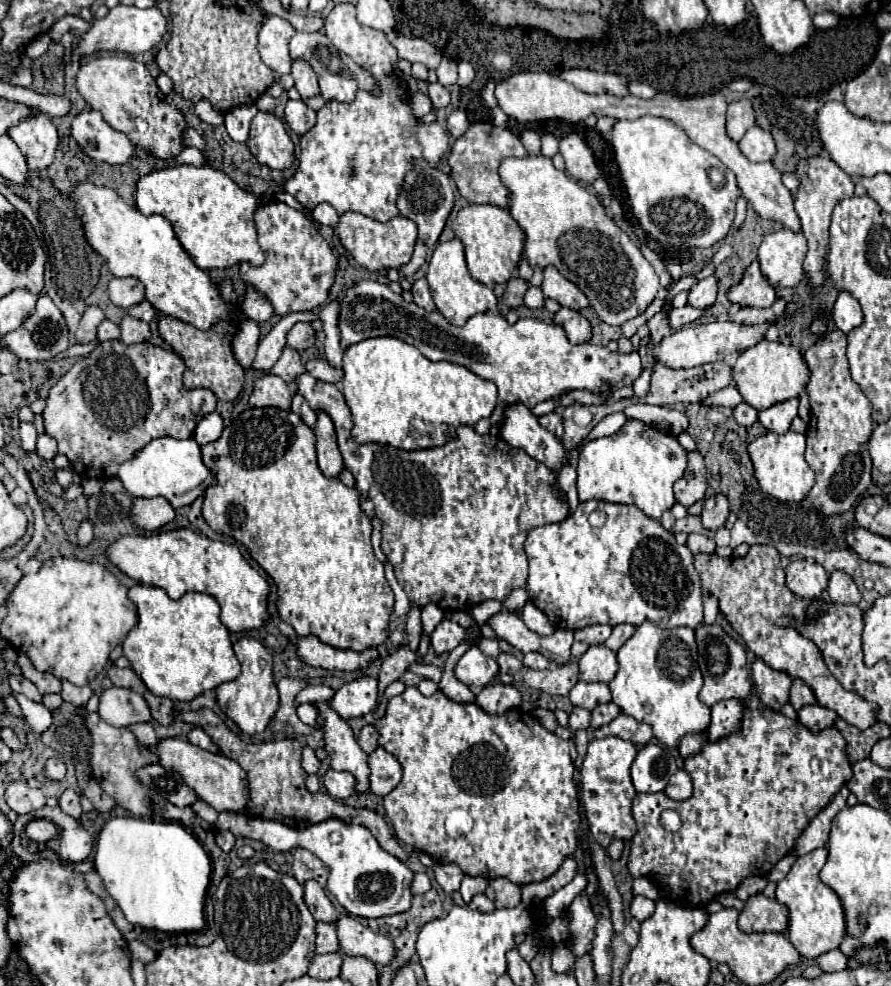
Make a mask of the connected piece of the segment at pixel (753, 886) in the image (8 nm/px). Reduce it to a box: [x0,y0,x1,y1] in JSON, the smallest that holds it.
[732,876,768,900]

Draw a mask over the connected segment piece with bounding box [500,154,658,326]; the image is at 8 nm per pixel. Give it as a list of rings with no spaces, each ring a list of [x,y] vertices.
[[[542,154],[504,160],[500,164],[500,178],[510,190],[510,214],[524,230],[524,254],[532,266],[556,266],[564,278],[584,292],[598,318],[610,326],[620,326],[650,306],[658,292],[658,276],[654,268],[646,262],[630,236],[606,214],[596,194],[592,194],[582,182],[556,170],[552,160]]]

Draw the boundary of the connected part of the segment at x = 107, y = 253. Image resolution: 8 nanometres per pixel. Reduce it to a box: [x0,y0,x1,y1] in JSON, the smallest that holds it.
[72,182,232,330]

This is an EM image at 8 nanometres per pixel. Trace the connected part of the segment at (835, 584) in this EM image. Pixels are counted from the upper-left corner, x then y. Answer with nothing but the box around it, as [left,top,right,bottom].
[826,572,862,604]

